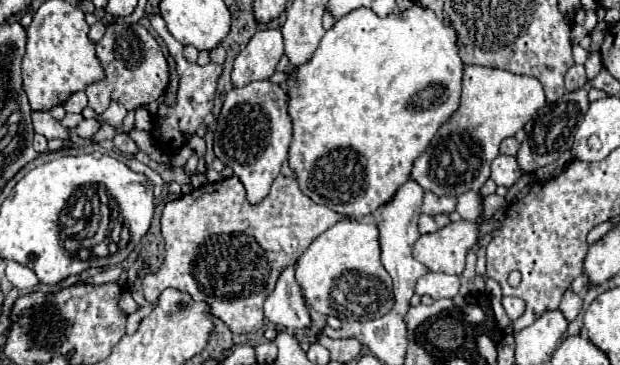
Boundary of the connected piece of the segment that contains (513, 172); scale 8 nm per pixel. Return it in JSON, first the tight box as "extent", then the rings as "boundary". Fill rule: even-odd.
{"extent":[491,154,523,188],"boundary":[[[499,154],[493,164],[491,164],[491,180],[497,186],[505,186],[511,188],[519,178],[523,176],[521,168],[517,166],[517,160],[513,156],[503,156]]]}

